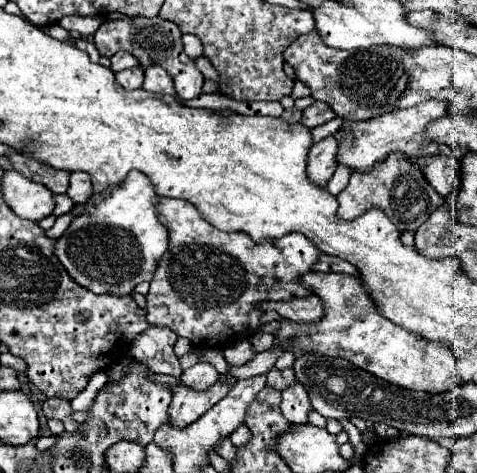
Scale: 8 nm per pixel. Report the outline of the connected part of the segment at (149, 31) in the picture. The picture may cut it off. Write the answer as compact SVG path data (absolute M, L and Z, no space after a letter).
M131 17L131 19L123 19L123 21L103 21L95 33L95 47L99 49L99 53L103 57L113 57L117 51L123 49L123 51L133 53L141 61L143 67L147 67L149 63L159 63L173 79L175 93L181 99L195 99L201 95L201 87L203 87L205 77L195 67L191 57L187 57L187 53L183 53L179 27L167 19Z

